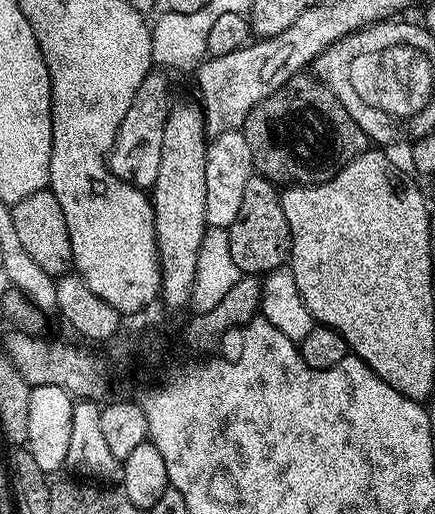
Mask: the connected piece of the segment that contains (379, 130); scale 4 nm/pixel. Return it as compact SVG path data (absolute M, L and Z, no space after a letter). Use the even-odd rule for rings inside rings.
M384 23L369 25L366 29L359 29L356 33L351 33L348 37L343 37L341 41L335 41L329 49L322 51L314 62L315 76L319 77L324 84L334 91L336 98L350 111L350 115L362 127L364 136L371 139L377 146L388 147L392 145L402 135L413 132L409 125L392 125L382 123L382 114L378 112L378 93L380 89L376 84L376 60L384 61L388 57L388 49L396 53L400 45L392 41L396 33Z

